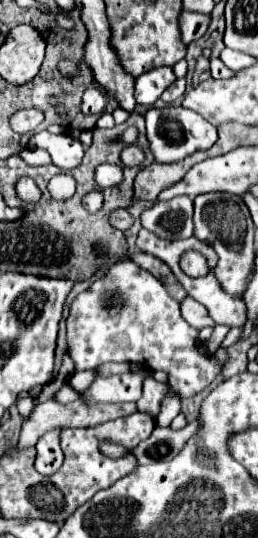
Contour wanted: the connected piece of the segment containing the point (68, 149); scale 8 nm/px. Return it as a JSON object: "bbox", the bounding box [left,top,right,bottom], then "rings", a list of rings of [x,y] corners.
{"bbox":[31,131,83,169],"rings":[[[39,131],[33,135],[31,139],[35,143],[35,147],[43,147],[49,151],[53,163],[61,169],[73,169],[81,163],[83,159],[83,145],[79,139],[67,135],[67,133],[59,133],[53,135],[49,131]]]}

